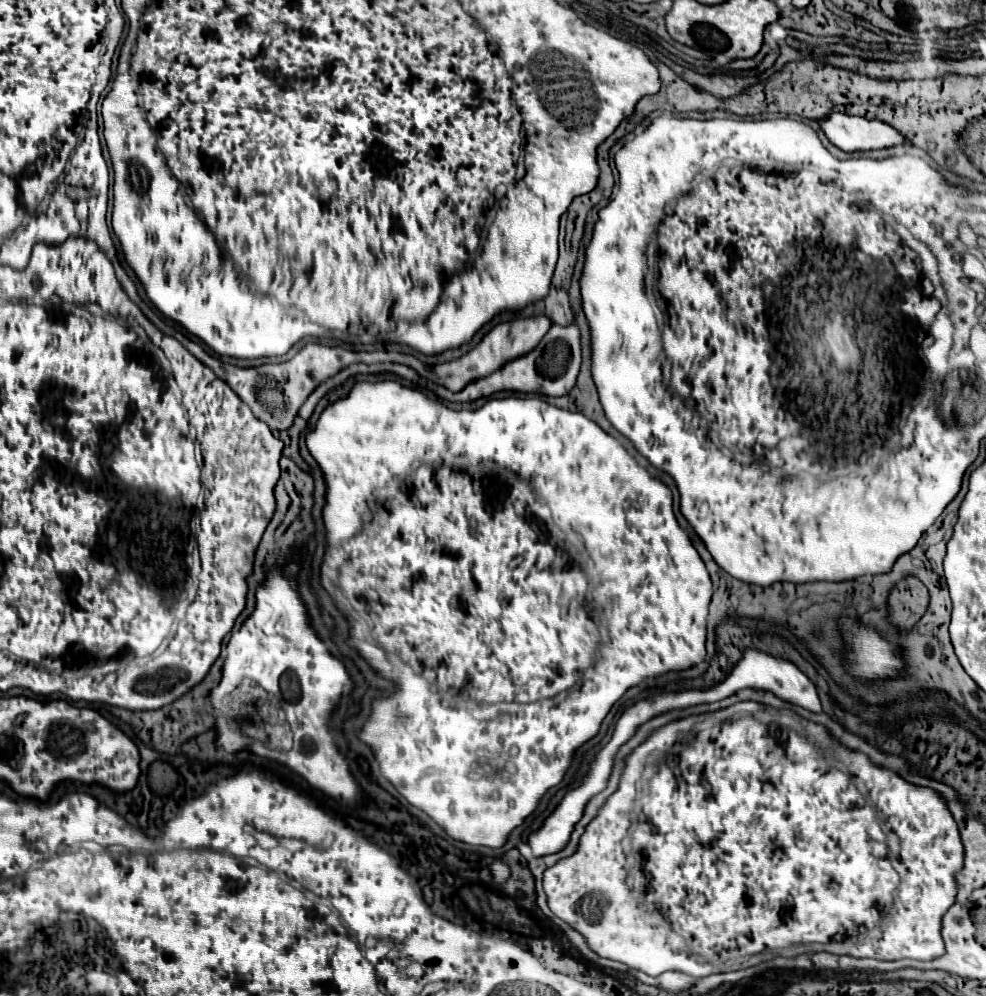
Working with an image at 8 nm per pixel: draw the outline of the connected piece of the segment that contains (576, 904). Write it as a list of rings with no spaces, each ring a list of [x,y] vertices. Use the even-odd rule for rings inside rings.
[[[741,702],[739,714],[743,716],[716,717],[715,712],[708,714],[717,724],[687,738],[687,742],[681,744],[679,758],[673,764],[661,764],[661,768],[651,777],[649,777],[649,765],[655,764],[655,758],[658,756],[666,758],[671,744],[675,744],[677,740],[683,740],[697,720],[703,720],[703,715],[691,715],[665,724],[663,728],[655,730],[641,746],[637,746],[625,758],[625,768],[619,780],[619,788],[599,808],[597,816],[585,826],[585,832],[579,838],[577,852],[549,866],[549,870],[545,870],[543,890],[547,894],[549,910],[555,916],[559,916],[563,922],[567,922],[571,928],[575,928],[579,934],[583,934],[583,938],[587,940],[587,946],[597,956],[623,962],[625,966],[633,970],[641,970],[649,976],[659,976],[667,970],[677,970],[693,978],[705,978],[715,972],[741,970],[741,968],[771,960],[775,956],[781,956],[779,952],[793,948],[797,944],[809,944],[809,948],[821,948],[821,952],[848,955],[853,958],[873,958],[873,960],[901,960],[901,958],[931,960],[945,954],[945,942],[941,938],[941,918],[955,902],[957,870],[963,866],[963,856],[965,856],[965,848],[961,846],[961,834],[947,806],[947,800],[933,788],[915,786],[903,780],[895,770],[875,766],[863,752],[847,750],[837,740],[829,740],[829,734],[823,726],[807,722],[791,710],[775,710],[759,702]],[[759,718],[767,726],[773,724],[785,730],[801,728],[809,738],[801,730],[791,730],[787,740],[779,742],[771,734],[763,734],[763,724],[759,722]],[[645,779],[649,779],[647,790],[641,785]],[[873,804],[877,806],[879,812],[875,810]],[[761,886],[767,886],[765,888],[767,896],[761,894]],[[577,914],[585,918],[581,926],[577,926]]]

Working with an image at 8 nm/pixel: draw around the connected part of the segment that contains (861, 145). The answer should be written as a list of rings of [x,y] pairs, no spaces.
[[[831,112],[829,116],[817,120],[817,124],[821,126],[829,142],[845,152],[889,148],[889,146],[905,142],[905,138],[891,126],[879,120],[861,118],[861,116]]]

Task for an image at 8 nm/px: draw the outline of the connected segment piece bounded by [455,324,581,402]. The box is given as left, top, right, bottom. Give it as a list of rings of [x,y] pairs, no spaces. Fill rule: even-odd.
[[[575,324],[571,326],[551,326],[545,338],[529,354],[505,364],[501,370],[493,372],[489,378],[481,378],[469,384],[465,390],[455,394],[455,402],[469,402],[483,396],[491,396],[499,390],[517,390],[517,392],[537,392],[547,396],[567,394],[577,380],[581,368],[581,332]]]

